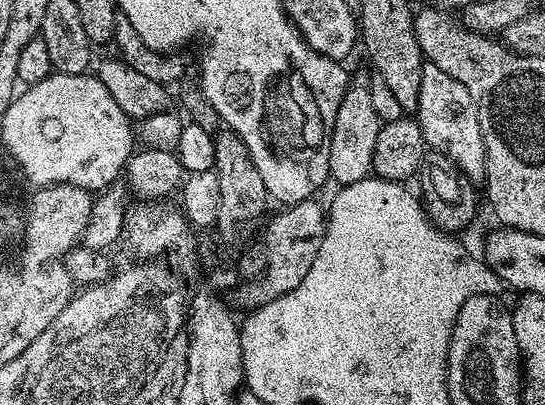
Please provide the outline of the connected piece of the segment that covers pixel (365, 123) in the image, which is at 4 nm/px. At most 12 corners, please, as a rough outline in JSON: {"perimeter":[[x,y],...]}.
{"perimeter":[[354,74],[331,120],[329,174],[370,178],[381,118]]}

